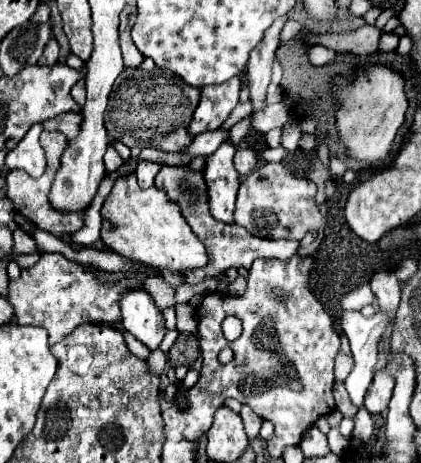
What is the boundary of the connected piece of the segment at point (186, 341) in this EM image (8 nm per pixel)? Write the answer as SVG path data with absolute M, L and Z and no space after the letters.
M180 333L176 343L172 345L172 349L168 353L168 361L172 367L180 367L180 365L192 367L194 361L198 359L198 353L200 353L200 347L198 347L196 337Z

